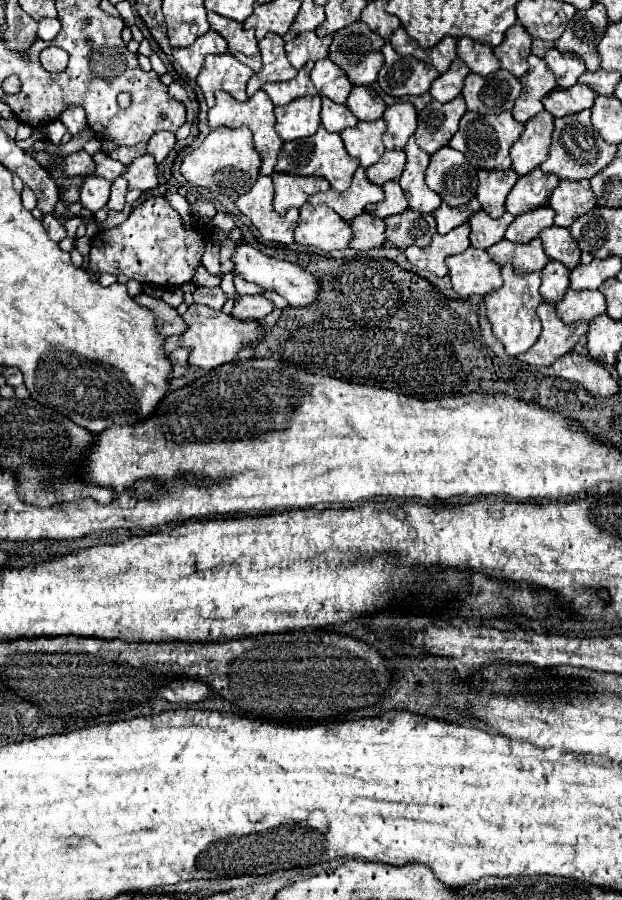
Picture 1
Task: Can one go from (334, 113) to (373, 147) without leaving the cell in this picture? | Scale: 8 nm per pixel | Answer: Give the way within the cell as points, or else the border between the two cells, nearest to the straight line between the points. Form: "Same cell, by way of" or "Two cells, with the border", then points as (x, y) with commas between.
Two cells, with the border (340, 133), (343, 132), (345, 128), (354, 128), (360, 121)

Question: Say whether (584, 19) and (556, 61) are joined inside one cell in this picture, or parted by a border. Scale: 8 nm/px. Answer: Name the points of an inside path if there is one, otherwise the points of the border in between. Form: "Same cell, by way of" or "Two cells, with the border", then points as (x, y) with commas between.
Two cells, with the border (554, 47), (557, 50), (559, 50), (559, 52), (580, 56), (581, 60), (583, 60), (583, 62), (585, 63), (586, 71)

